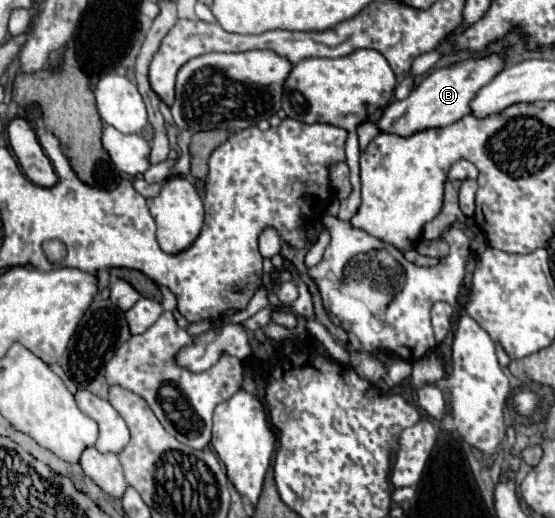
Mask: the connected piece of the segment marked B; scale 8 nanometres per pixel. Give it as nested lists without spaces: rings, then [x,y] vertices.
[[[490,53],[486,57],[470,57],[458,63],[452,63],[448,67],[436,69],[430,75],[422,79],[418,87],[412,89],[412,93],[404,101],[394,101],[386,107],[382,119],[378,121],[380,131],[384,133],[396,133],[396,135],[412,135],[422,129],[430,127],[446,127],[456,123],[460,117],[470,113],[470,101],[476,97],[476,93],[488,85],[502,69],[506,67],[506,55]]]

